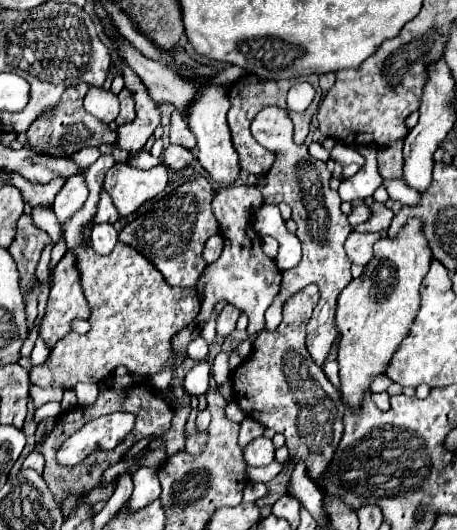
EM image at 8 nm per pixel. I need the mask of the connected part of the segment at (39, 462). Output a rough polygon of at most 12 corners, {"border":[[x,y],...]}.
{"border":[[37,451],[23,461],[23,469],[43,473],[45,459]]}

